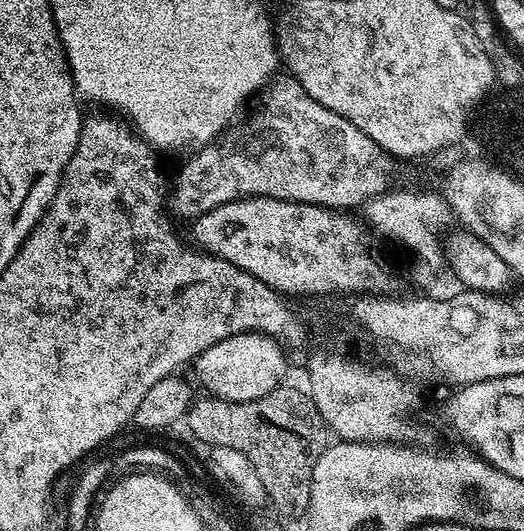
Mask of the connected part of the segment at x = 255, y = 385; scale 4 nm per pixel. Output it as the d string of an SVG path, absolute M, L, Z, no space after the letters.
M248 331L211 345L211 349L193 360L191 370L201 378L210 396L236 403L255 401L259 397L267 397L267 393L277 390L286 382L285 370L289 363L285 360L285 354L286 348L272 335Z

